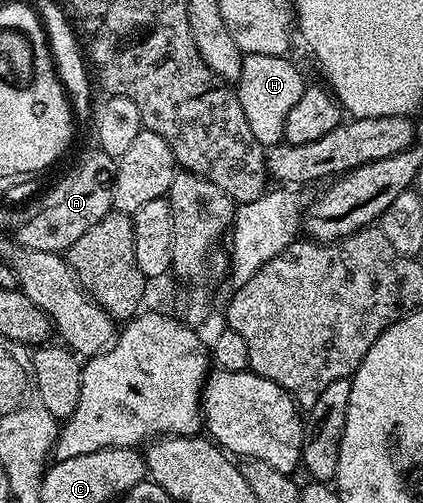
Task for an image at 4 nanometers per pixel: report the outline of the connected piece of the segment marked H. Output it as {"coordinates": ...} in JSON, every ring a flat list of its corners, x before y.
{"coordinates":[[245,54,242,60,240,79,234,84,238,100,242,104,242,113,246,115,246,124,250,124,250,132,254,132,254,140,265,148,279,146,284,142,286,116,290,116,290,108,298,104,306,85,306,79,300,70,291,62,291,57,258,56]]}

